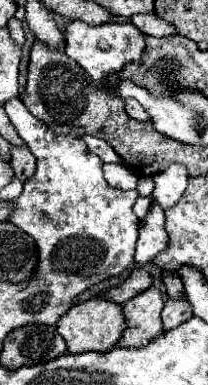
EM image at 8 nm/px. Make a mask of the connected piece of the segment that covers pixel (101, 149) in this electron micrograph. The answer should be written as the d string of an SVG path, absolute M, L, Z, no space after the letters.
M81 136L83 138L83 142L87 144L87 148L93 152L93 154L97 154L103 162L121 162L121 158L113 152L113 148L105 142L105 140L101 140L101 138L97 138L97 136Z

